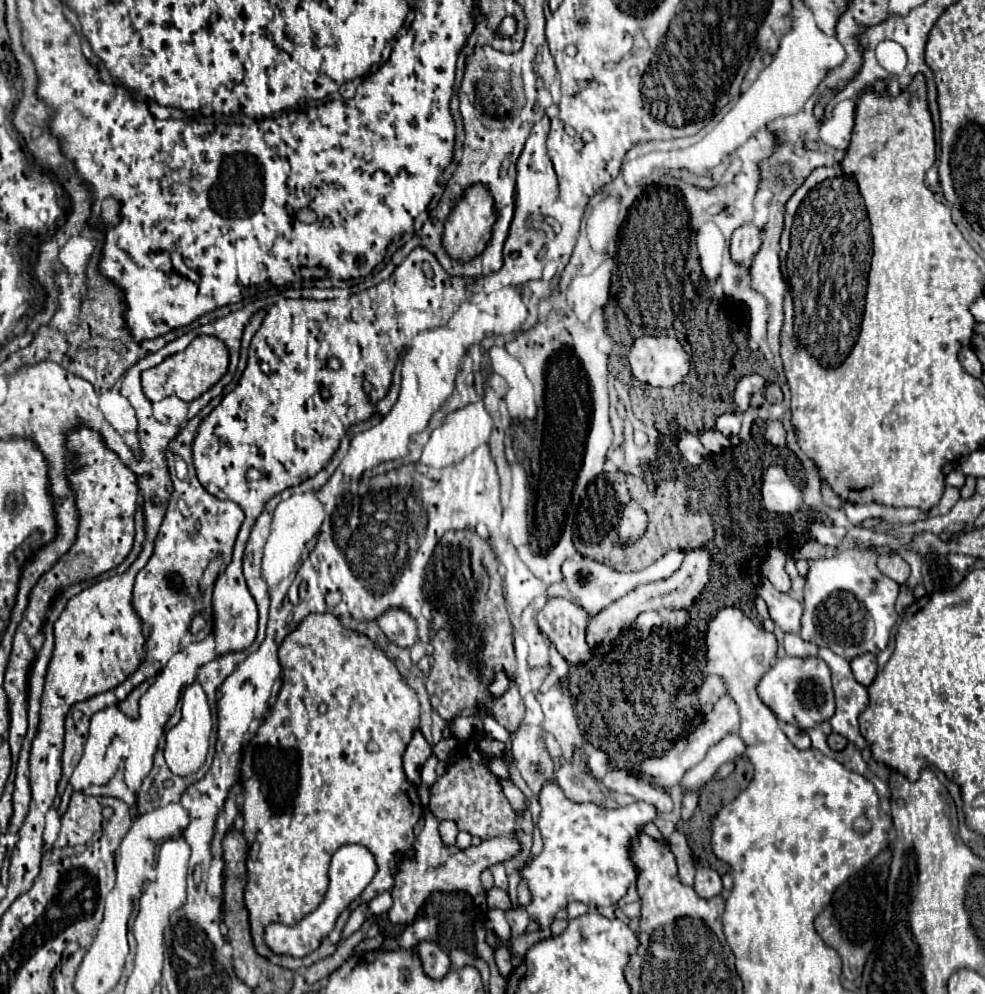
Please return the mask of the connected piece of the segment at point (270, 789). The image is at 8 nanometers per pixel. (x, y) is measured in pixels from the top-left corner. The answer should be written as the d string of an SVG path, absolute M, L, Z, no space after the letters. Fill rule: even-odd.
M309 614L281 644L279 662L283 668L281 692L269 712L269 718L259 726L247 748L243 748L239 762L239 780L245 798L243 836L249 846L259 844L255 858L247 860L249 878L245 888L245 906L249 910L255 950L273 964L299 970L329 958L341 940L341 932L351 910L389 890L393 886L399 858L413 856L413 828L423 810L417 788L409 784L403 774L401 760L413 732L419 728L419 700L415 690L401 678L395 664L379 648L367 636L359 636L343 628L333 614ZM321 704L327 706L325 714L319 714ZM369 742L377 744L375 752L367 750ZM345 844L361 844L375 854L375 880L371 880L363 894L351 902L351 910L341 914L335 930L329 934L327 942L315 950L315 954L299 960L285 960L283 956L273 954L263 942L265 926L271 922L295 926L323 902L329 884L329 860L333 852Z

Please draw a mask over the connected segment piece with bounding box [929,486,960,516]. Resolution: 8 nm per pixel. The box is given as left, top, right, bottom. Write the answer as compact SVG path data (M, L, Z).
M946 486L943 496L941 498L941 502L935 506L935 508L931 508L929 510L929 514L931 516L939 516L939 514L947 514L955 506L955 503L960 498L960 491L953 486Z

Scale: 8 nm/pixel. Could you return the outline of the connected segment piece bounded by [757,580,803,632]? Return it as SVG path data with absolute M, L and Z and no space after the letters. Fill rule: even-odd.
M763 580L757 588L757 596L761 596L767 606L773 622L783 630L783 632L799 632L801 630L801 614L803 606L789 594L777 592L771 582Z

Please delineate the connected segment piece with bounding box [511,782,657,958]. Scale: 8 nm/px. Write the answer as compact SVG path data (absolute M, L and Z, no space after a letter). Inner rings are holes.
M557 782L543 788L539 802L543 810L537 826L545 846L537 858L529 860L529 864L521 868L521 874L533 894L527 912L541 924L541 930L521 934L511 942L513 952L521 958L535 942L551 936L549 924L555 918L555 912L565 908L569 902L583 902L589 908L615 906L627 894L627 888L639 874L629 854L631 840L643 834L643 826L657 818L657 808L643 800L615 810L605 810L595 804L575 804L563 796Z

